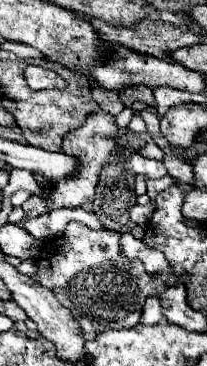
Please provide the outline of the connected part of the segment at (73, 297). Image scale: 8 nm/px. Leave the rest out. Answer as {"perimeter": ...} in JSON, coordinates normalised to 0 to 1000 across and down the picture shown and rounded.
{"perimeter":[[[343,604],[304,642],[208,664],[169,762],[256,795],[391,888],[411,926],[449,926],[507,899],[652,893],[681,866],[681,828],[710,811],[768,811],[826,779],[894,773],[903,751],[778,746],[729,751],[700,740],[681,713],[614,708],[575,680],[575,631],[459,628],[401,609]]]}

